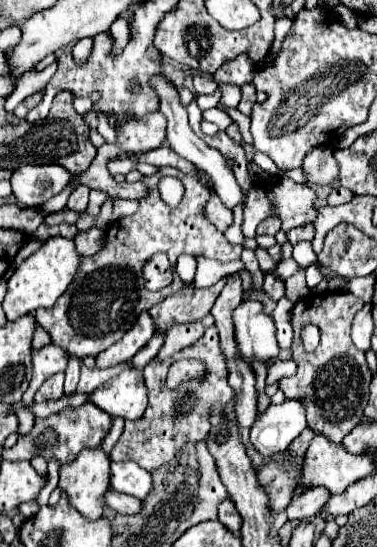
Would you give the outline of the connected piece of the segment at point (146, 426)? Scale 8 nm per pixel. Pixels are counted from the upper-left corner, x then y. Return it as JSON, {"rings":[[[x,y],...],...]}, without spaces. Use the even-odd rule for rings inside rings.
{"rings":[[[210,326],[196,344],[180,350],[176,356],[168,360],[152,360],[144,368],[144,384],[148,390],[150,408],[146,408],[140,420],[136,422],[126,420],[124,432],[112,450],[112,460],[134,460],[138,466],[146,470],[154,470],[156,466],[170,462],[186,442],[200,442],[208,436],[208,402],[214,402],[218,398],[228,402],[228,398],[234,396],[234,390],[228,384],[228,366],[226,366],[224,352],[220,350],[220,338],[218,338],[216,326]],[[178,358],[204,360],[210,368],[210,376],[204,382],[192,380],[182,384],[178,390],[168,390],[166,374],[168,374],[170,362]]]}

